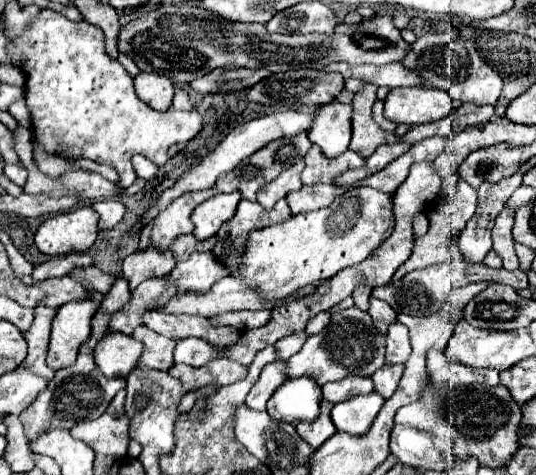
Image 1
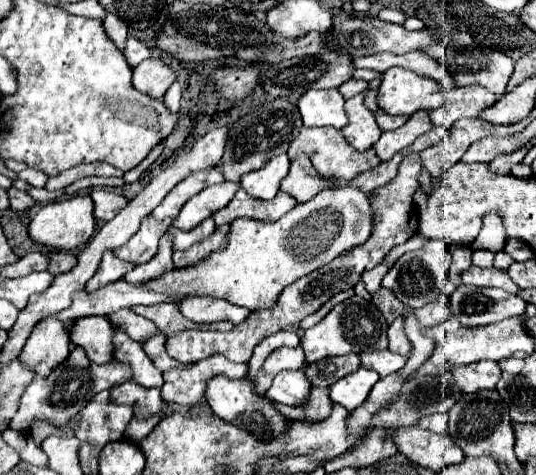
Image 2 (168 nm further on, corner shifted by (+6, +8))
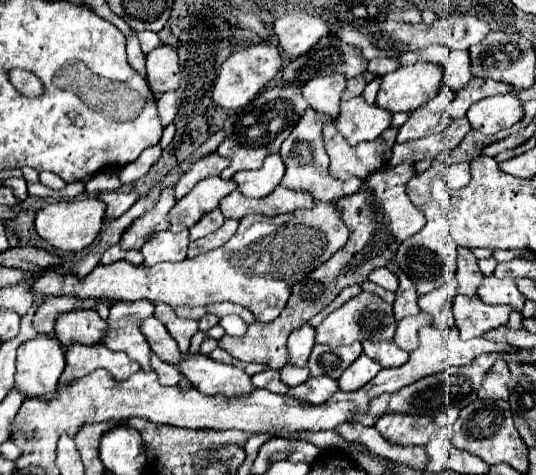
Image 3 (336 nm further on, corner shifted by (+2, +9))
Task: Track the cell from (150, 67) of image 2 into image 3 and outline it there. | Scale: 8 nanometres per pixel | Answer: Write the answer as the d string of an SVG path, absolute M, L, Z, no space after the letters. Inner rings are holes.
M157 46L147 54L147 82L153 94L179 88L179 58L171 46Z

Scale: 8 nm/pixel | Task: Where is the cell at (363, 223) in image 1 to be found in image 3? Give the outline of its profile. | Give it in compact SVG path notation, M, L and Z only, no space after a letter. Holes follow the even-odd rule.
M335 200L333 202L317 202L311 210L295 210L295 212L289 212L289 214L281 214L281 216L275 216L275 218L269 218L269 216L245 216L243 220L239 220L239 228L237 232L233 234L233 238L223 244L221 248L215 248L211 252L205 252L201 256L195 256L195 258L185 258L181 262L159 262L155 266L131 266L129 262L113 262L109 266L103 266L99 264L97 270L93 270L93 274L89 274L89 278L73 278L73 274L57 274L57 268L53 270L41 270L41 274L37 274L37 282L33 282L33 292L39 292L39 294L49 294L49 296L79 296L79 298L101 298L101 300L121 300L121 302L137 302L137 300L151 300L151 302L165 302L169 306L205 306L205 304L213 304L213 302L233 302L233 304L239 304L239 306L245 306L253 312L253 316L259 320L259 322L271 322L275 320L281 310L285 308L289 296L291 296L291 288L293 284L297 284L301 278L305 278L309 272L313 272L319 264L323 264L329 256L333 256L349 238L349 230L347 226L343 224L343 220L339 218L337 210L335 210Z

